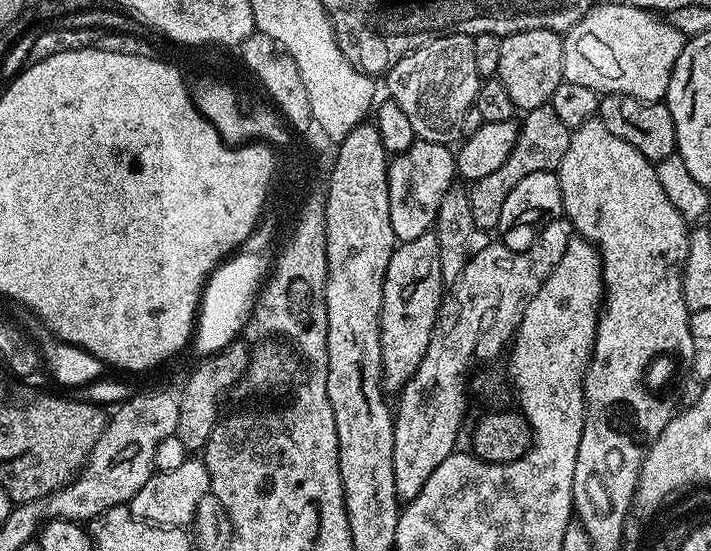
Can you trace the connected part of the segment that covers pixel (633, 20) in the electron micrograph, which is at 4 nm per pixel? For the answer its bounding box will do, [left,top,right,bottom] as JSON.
[563,2,686,101]

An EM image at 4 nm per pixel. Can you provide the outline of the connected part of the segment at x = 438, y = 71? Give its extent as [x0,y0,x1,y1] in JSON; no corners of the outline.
[386,34,481,145]

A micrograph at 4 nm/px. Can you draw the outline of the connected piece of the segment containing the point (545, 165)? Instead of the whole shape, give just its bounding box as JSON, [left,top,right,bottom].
[468,103,570,229]

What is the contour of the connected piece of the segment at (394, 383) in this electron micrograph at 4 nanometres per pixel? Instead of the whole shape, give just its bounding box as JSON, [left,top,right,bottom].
[380,230,446,390]

